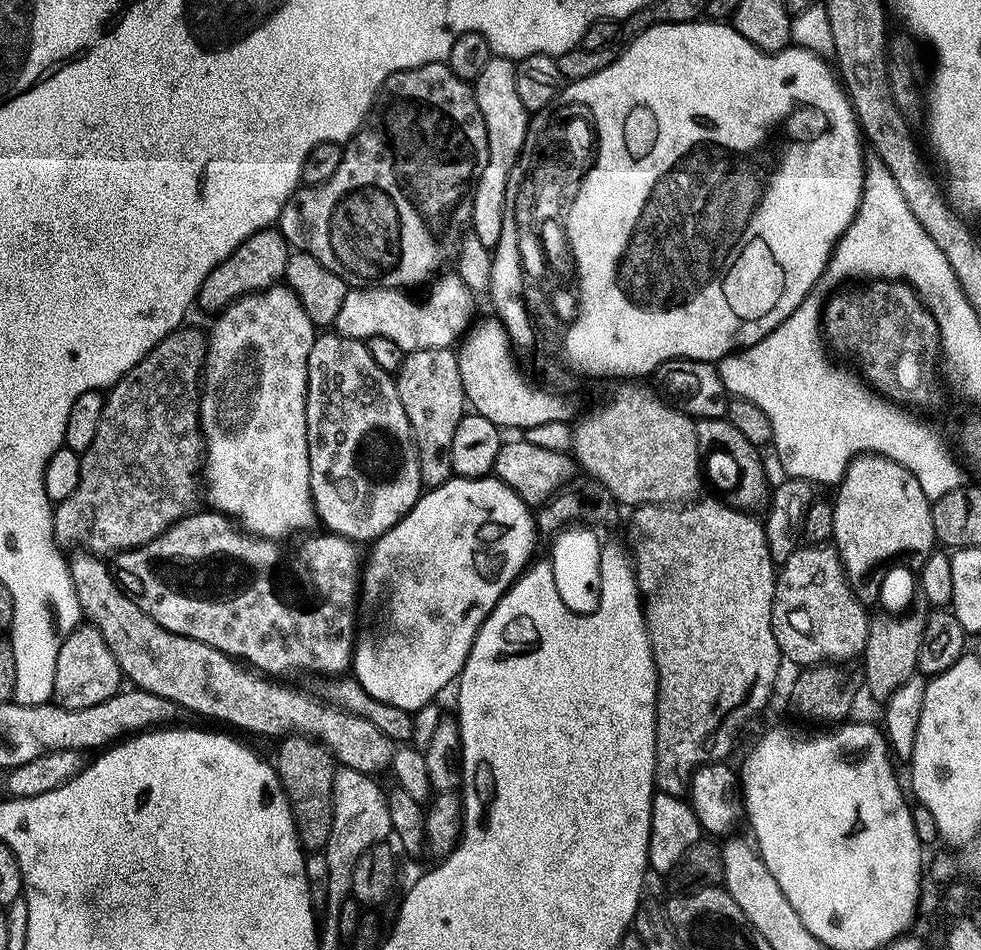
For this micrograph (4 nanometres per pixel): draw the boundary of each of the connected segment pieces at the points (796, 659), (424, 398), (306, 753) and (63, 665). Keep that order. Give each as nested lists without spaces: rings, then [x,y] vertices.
[[[820,542],[797,546],[779,565],[772,599],[772,629],[787,663],[813,666],[863,657],[869,619],[869,609],[856,596],[835,547]]]
[[[427,348],[407,353],[394,379],[398,398],[402,398],[402,410],[410,420],[410,430],[420,459],[424,488],[437,488],[452,479],[450,462],[450,442],[454,439],[454,429],[466,415],[466,401],[462,379],[456,361],[457,353],[452,348]]]
[[[290,734],[279,744],[274,767],[287,794],[300,845],[308,852],[321,851],[331,832],[333,778],[338,769],[336,761],[324,745],[306,736]]]
[[[81,623],[65,638],[58,650],[58,658],[54,662],[52,700],[63,708],[76,709],[95,706],[121,691],[122,684],[120,682],[122,683],[122,673],[110,646],[106,646],[106,638],[102,638],[100,631],[91,624]]]

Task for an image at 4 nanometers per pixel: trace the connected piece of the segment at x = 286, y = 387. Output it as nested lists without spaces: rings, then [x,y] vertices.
[[[283,283],[274,284],[263,292],[251,292],[238,298],[229,308],[215,317],[212,333],[207,333],[208,352],[204,355],[204,370],[200,390],[200,432],[204,436],[204,458],[202,461],[202,488],[213,509],[238,522],[239,527],[254,536],[263,536],[266,540],[283,541],[283,536],[292,536],[295,532],[304,534],[313,523],[317,523],[316,507],[310,494],[310,458],[308,457],[308,435],[306,434],[306,390],[308,389],[308,359],[310,346],[314,346],[318,329],[310,322],[302,302],[291,288]]]

